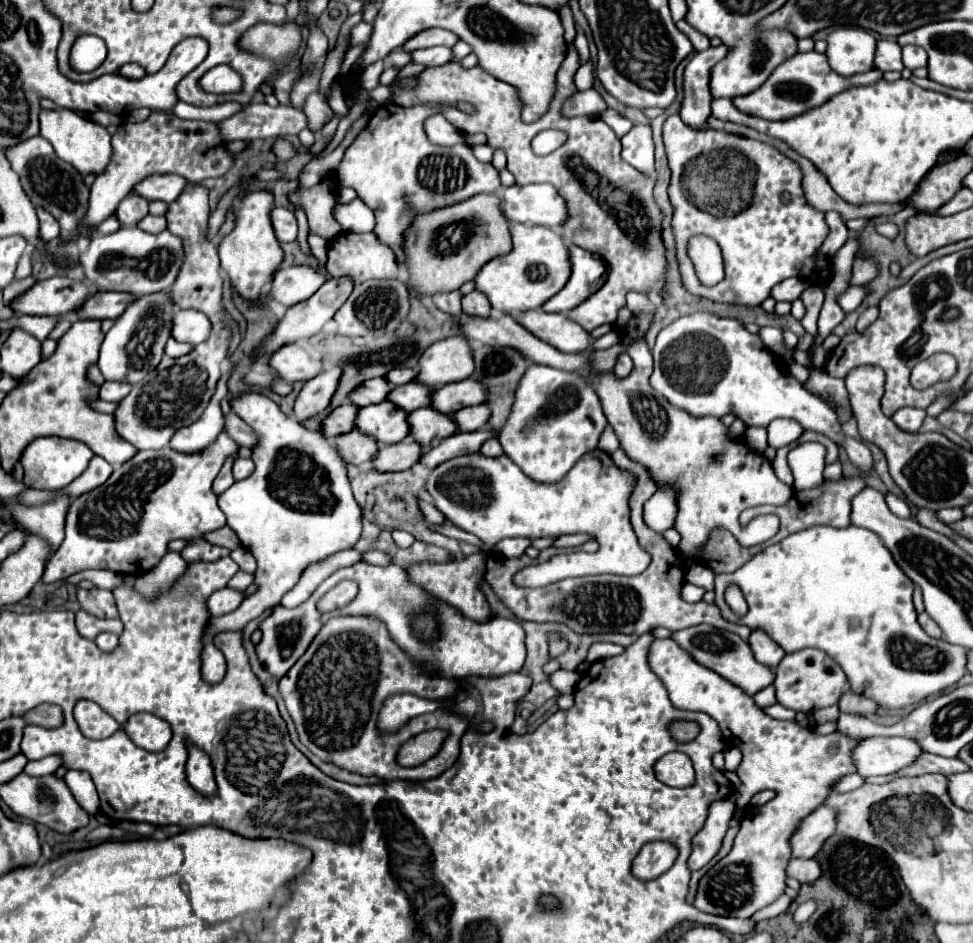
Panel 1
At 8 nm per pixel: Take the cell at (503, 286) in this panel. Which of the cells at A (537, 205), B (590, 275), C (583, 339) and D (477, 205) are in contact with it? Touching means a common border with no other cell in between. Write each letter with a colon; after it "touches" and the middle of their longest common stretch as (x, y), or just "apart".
A: touches (528, 223)
B: touches (568, 279)
C: touches (527, 310)
D: touches (497, 256)

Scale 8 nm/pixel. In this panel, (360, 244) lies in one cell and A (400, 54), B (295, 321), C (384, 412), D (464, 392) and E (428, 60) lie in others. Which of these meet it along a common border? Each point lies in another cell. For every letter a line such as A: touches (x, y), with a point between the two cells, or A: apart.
A: apart
B: touches (343, 275)
C: apart
D: apart
E: apart

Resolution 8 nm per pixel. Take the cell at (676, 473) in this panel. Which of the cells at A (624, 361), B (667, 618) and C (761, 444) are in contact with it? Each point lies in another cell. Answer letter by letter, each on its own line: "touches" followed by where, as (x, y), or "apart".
A: touches (629, 374)
B: touches (641, 465)
C: touches (750, 446)

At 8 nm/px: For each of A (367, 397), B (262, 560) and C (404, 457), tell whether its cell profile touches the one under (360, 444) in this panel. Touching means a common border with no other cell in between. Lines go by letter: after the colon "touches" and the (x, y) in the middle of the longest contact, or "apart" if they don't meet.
A: apart
B: touches (339, 452)
C: touches (376, 454)

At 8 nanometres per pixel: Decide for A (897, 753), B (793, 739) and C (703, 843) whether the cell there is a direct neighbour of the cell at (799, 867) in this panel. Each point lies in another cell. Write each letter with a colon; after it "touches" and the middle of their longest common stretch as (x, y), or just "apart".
A: apart
B: touches (787, 867)
C: apart

